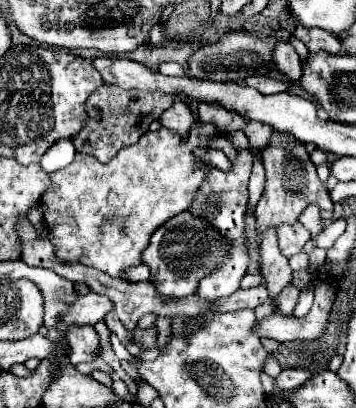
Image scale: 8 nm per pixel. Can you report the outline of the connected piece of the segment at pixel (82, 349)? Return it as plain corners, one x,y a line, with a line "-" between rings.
73,325
73,329
67,331
67,341
73,349
73,353
69,355
69,363
77,365
83,361
93,361
95,355
93,351
99,345
99,337
95,333
95,329
91,325

